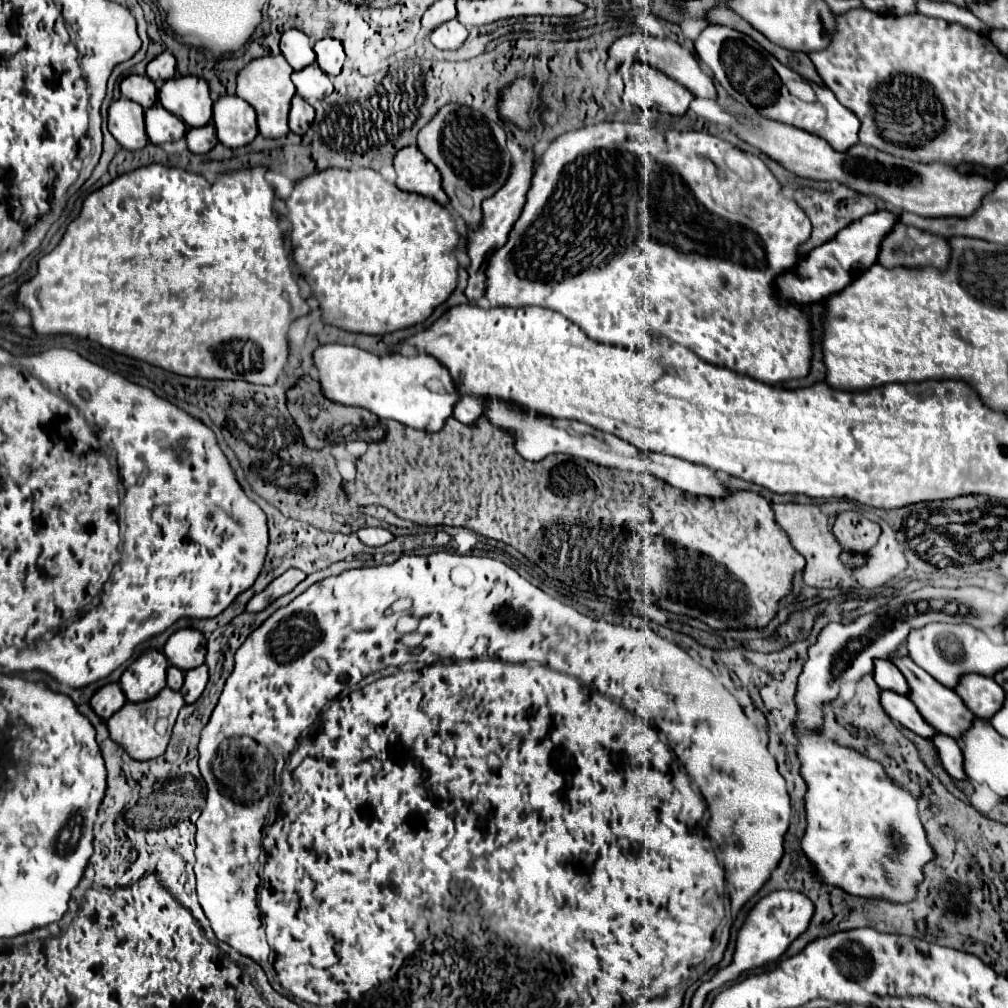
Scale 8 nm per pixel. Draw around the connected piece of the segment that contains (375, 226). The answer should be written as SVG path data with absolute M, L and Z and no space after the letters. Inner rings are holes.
M324 169L308 175L296 181L286 199L286 209L292 225L292 259L318 299L320 319L326 325L370 335L412 327L428 319L456 287L458 261L454 247L460 235L448 209L424 195L400 191L374 169Z

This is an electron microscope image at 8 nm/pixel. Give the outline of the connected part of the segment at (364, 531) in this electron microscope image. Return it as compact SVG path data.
M362 527L362 529L358 529L356 535L368 547L380 547L394 539L394 535L384 527Z

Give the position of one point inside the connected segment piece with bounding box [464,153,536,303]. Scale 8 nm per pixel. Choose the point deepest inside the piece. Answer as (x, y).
(499, 212)

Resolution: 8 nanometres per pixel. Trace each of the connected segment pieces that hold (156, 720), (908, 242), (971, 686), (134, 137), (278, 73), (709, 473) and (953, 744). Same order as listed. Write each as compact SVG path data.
M164 687L152 701L142 701L142 703L124 703L120 711L116 711L108 719L108 731L112 739L122 745L130 757L148 761L154 757L160 757L166 751L174 721L178 717L178 711L182 709L184 699L180 691L172 691L170 687Z
M896 223L892 231L882 239L878 263L882 267L948 267L950 239L940 239L918 227Z
M978 673L962 675L954 691L960 695L964 705L982 719L990 719L1002 707L1006 697L1006 693L996 687L996 681L992 677L984 677Z
M126 97L112 101L108 107L108 131L124 149L142 149L148 143L144 131L144 109Z
M276 55L276 57L254 59L238 73L236 95L254 107L256 117L258 117L258 133L266 139L278 139L290 131L288 129L288 109L290 109L292 97L296 95L294 83L290 81L292 71L294 69L288 65L284 55Z
M672 459L672 485L692 493L692 495L706 495L706 497L726 497L728 489L720 483L716 473L708 467L694 465L688 461Z
M940 733L940 735L936 735L936 739L932 739L932 743L936 745L940 761L942 761L944 769L948 771L948 775L954 779L964 779L966 775L962 769L962 751L958 747L958 741Z

